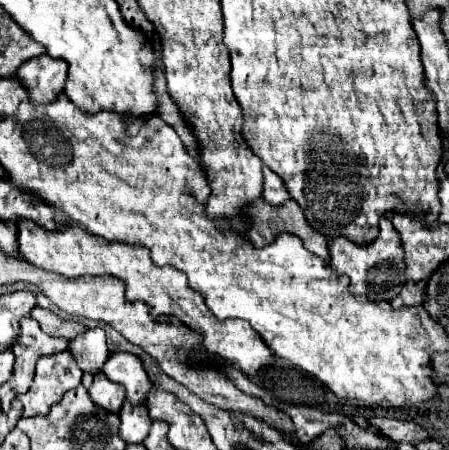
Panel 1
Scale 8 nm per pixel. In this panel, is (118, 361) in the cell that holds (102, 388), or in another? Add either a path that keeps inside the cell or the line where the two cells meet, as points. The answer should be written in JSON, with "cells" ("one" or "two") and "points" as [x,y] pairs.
{"cells":"two","points":[[102,373],[109,380],[115,381],[124,387],[126,401]]}

